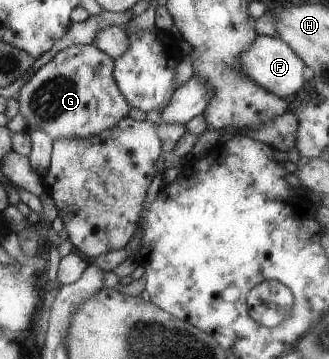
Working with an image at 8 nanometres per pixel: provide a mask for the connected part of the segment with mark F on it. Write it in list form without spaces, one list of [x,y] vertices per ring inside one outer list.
[[[259,35],[255,42],[242,54],[242,71],[251,79],[278,97],[292,97],[297,94],[303,80],[305,61],[291,48],[290,44],[279,38]]]

